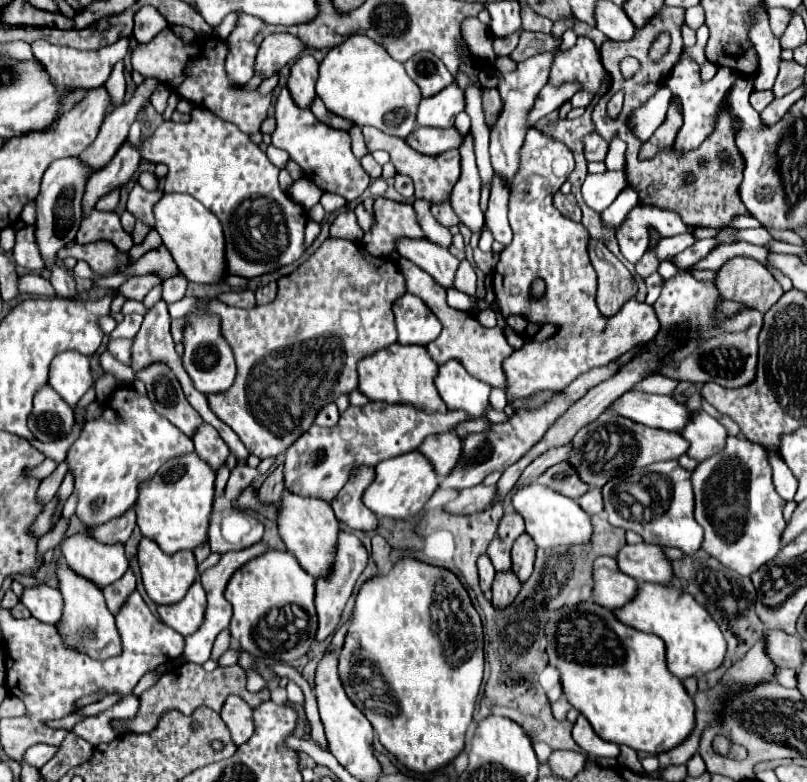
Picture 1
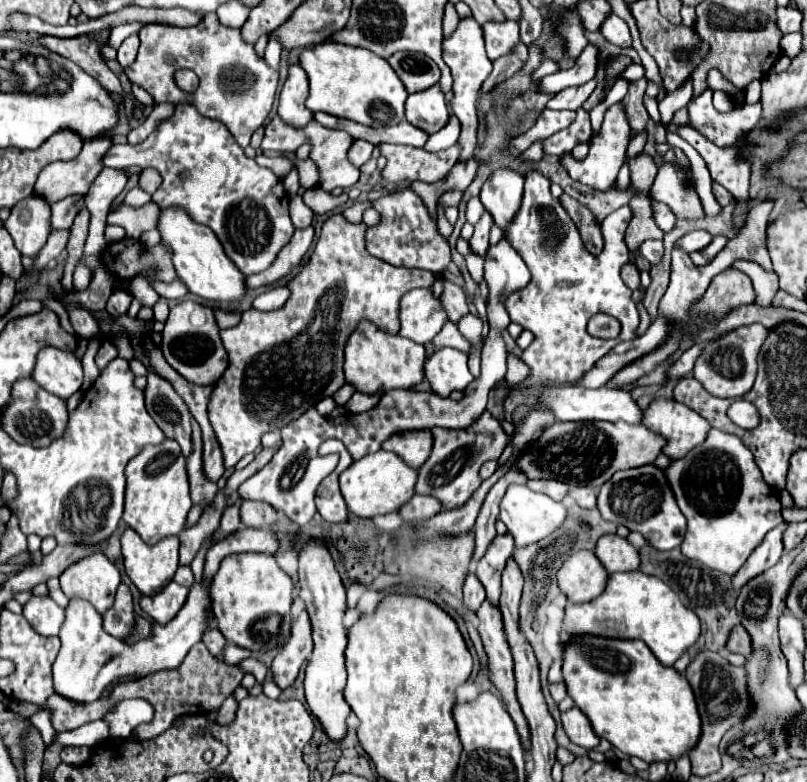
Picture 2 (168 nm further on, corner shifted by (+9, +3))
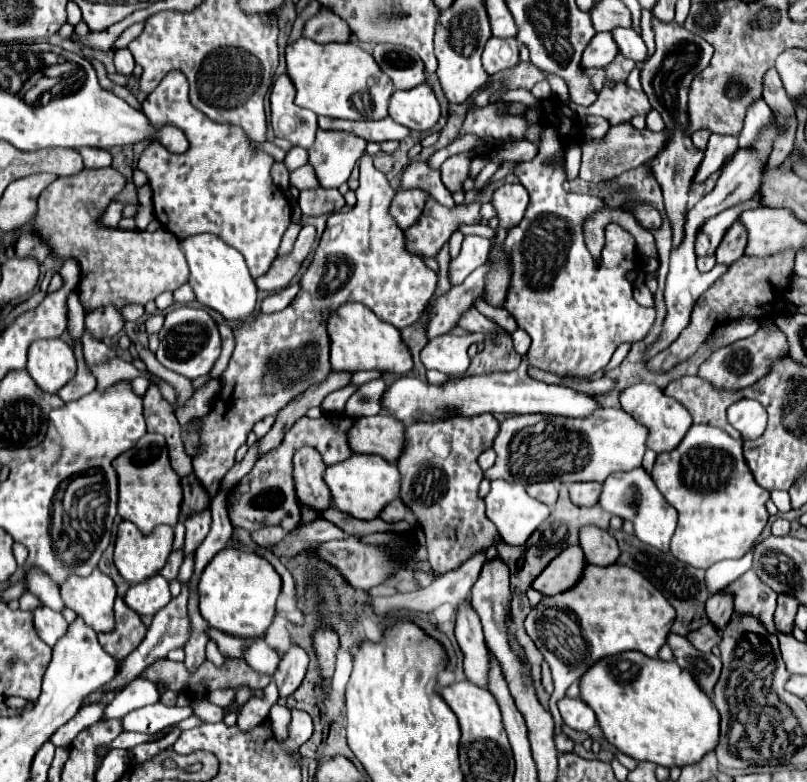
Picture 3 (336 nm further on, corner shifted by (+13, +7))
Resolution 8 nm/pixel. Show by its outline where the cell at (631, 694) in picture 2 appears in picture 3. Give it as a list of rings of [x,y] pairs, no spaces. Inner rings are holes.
[[[638,651],[604,657],[580,677],[580,699],[596,713],[606,741],[636,761],[690,765],[718,743],[718,709],[676,661],[650,659]]]

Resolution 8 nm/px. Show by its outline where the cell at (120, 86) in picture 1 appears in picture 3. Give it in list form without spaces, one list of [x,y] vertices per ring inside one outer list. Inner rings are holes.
[[[138,23],[138,25],[132,25],[132,27],[128,27],[122,35],[120,35],[120,39],[118,39],[118,43],[112,47],[114,51],[116,49],[120,49],[120,47],[128,47],[128,43],[132,41],[132,39],[136,39],[140,33],[142,33],[142,27],[144,27],[144,23]]]

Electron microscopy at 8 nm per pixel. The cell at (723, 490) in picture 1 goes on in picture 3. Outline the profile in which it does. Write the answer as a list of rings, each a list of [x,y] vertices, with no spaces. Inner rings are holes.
[[[692,425],[674,451],[658,455],[650,475],[664,499],[678,509],[672,555],[682,563],[708,569],[724,559],[740,559],[768,523],[766,501],[770,491],[754,481],[740,441],[718,427]]]

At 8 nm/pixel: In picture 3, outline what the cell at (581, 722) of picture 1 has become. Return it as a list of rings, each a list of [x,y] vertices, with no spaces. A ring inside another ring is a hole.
[[[560,699],[558,701],[558,709],[562,713],[562,719],[568,727],[588,733],[594,725],[596,725],[596,715],[594,711],[582,701],[582,699]]]

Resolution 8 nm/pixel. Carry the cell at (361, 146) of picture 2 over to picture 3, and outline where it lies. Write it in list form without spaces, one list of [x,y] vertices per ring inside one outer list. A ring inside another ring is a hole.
[[[368,151],[362,153],[358,169],[360,169],[360,187],[356,189],[358,203],[348,211],[338,211],[336,215],[328,217],[314,259],[308,265],[306,273],[300,277],[300,291],[296,299],[282,311],[270,315],[260,313],[254,317],[254,321],[244,321],[234,329],[236,347],[226,371],[220,377],[222,385],[220,393],[214,397],[210,413],[202,417],[200,429],[202,449],[198,455],[194,455],[192,461],[198,481],[202,481],[202,485],[208,489],[210,495],[216,495],[222,477],[234,465],[234,455],[246,443],[254,423],[268,415],[278,415],[278,411],[284,409],[290,401],[294,401],[294,397],[302,395],[306,389],[310,389],[310,385],[318,385],[318,381],[322,381],[326,373],[332,373],[328,317],[330,313],[334,313],[334,309],[338,309],[348,301],[358,301],[370,307],[382,321],[392,323],[396,329],[404,329],[418,321],[426,301],[432,297],[436,289],[436,273],[430,267],[426,267],[426,263],[420,257],[404,249],[402,229],[398,229],[394,219],[388,215],[388,207],[396,191],[390,187],[386,175],[372,165],[372,155],[368,155]]]

